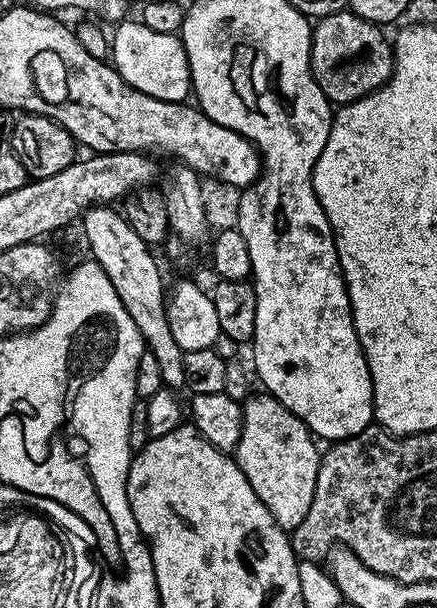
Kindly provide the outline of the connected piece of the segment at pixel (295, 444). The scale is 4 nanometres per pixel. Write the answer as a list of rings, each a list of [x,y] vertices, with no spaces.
[[[253,394],[243,402],[241,437],[235,449],[234,458],[244,471],[245,478],[248,479],[257,497],[272,511],[272,517],[276,519],[277,525],[287,533],[291,533],[304,521],[312,505],[321,452],[315,445],[317,442],[313,434],[298,416],[292,415],[270,394],[259,394]]]

